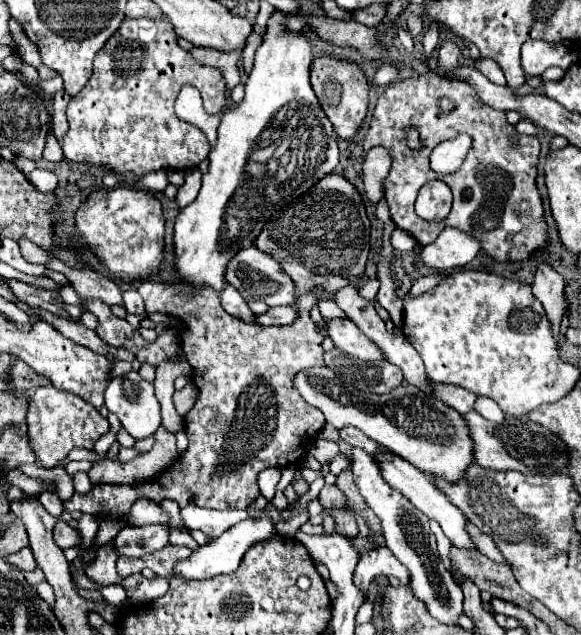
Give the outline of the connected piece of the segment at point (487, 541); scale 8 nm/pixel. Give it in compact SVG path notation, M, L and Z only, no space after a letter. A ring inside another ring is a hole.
M466 523L466 531L468 531L468 535L474 539L474 543L478 545L478 551L480 553L484 553L486 557L490 557L490 559L494 559L494 561L506 561L504 557L502 557L502 553L496 549L496 545L494 545L494 541L488 537L488 535L484 535L474 523Z

